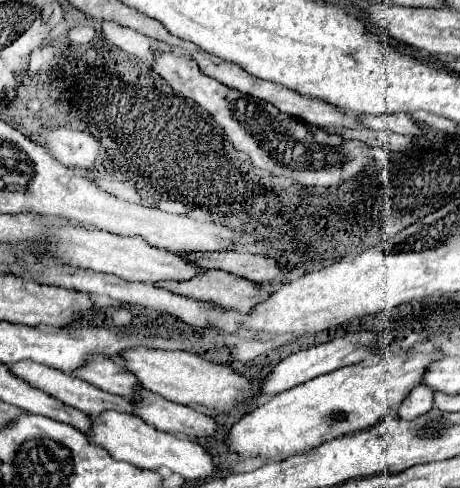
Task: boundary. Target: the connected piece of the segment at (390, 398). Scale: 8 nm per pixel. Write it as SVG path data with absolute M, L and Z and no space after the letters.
M408 351L392 357L382 357L376 365L348 365L336 369L334 373L310 379L280 395L270 397L264 405L246 413L238 423L232 425L224 443L228 451L242 457L274 459L276 455L294 457L300 453L308 453L326 441L368 429L376 421L380 421L386 411L396 409L398 403L408 397L408 391L412 387L420 385L424 367L438 357L440 355L436 355L436 351Z

